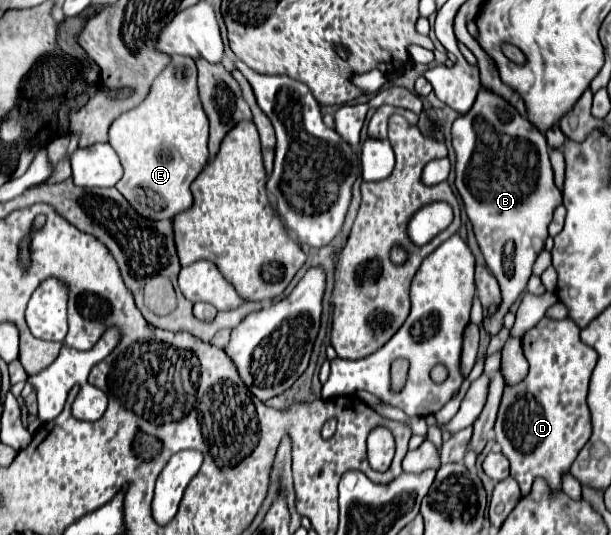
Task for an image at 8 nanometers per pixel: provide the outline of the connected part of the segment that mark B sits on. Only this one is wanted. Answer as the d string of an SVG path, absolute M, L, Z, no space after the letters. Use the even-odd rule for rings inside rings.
M481 87L475 105L453 121L451 137L457 157L455 187L463 199L485 263L501 285L503 303L499 313L483 319L487 333L493 335L501 329L503 315L513 301L525 291L531 267L543 251L547 225L553 219L555 207L563 203L563 195L553 181L545 135L491 89ZM505 249L507 265L503 263Z

